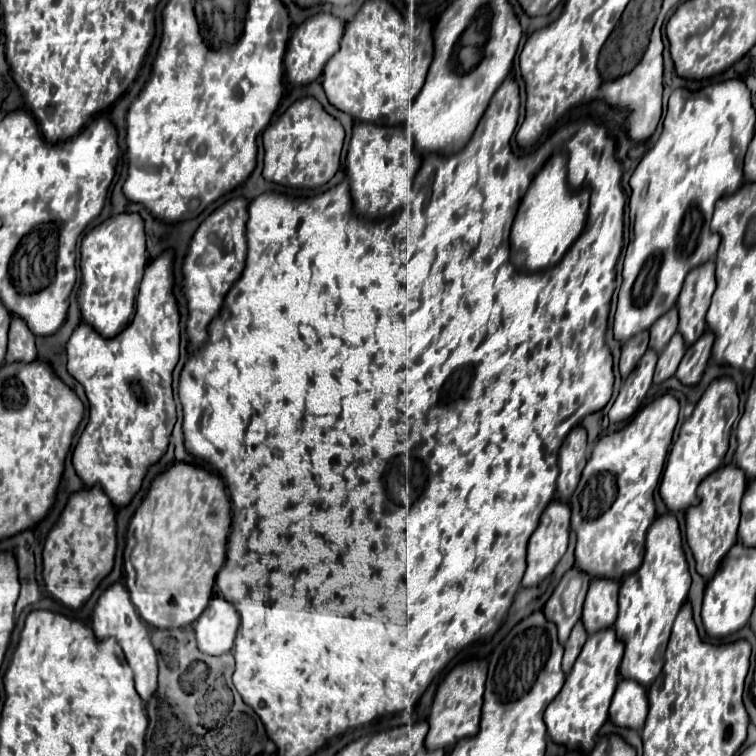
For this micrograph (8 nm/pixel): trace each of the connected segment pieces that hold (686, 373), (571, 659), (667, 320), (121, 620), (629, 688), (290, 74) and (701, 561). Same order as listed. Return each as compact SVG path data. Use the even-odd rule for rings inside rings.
M706 332L696 344L692 344L680 366L678 366L678 372L676 372L676 378L686 384L686 386L694 386L700 382L704 370L706 370L706 364L710 360L710 350L712 350L712 344L714 344L714 336L712 332Z
M578 622L578 624L574 626L574 630L572 630L572 634L570 634L568 642L566 642L566 646L564 646L562 670L564 670L566 674L572 670L572 666L574 666L574 662L576 662L576 658L578 658L580 650L582 650L582 646L584 646L586 638L588 638L588 634L586 634L586 630L584 630L582 622Z
M672 308L668 314L658 318L652 328L650 328L650 348L656 350L658 354L664 350L664 346L670 342L670 338L676 334L678 326L678 310Z
M116 582L112 584L98 600L94 614L92 614L92 630L96 640L106 640L106 638L116 638L118 644L124 650L126 662L130 664L130 668L134 670L134 682L136 682L136 692L140 694L140 698L144 702L148 702L156 690L158 690L158 664L156 664L156 650L150 642L150 628L146 626L146 622L136 614L136 608L130 602L130 594L128 590Z
M622 680L616 688L610 706L610 720L614 726L642 730L644 718L648 714L646 688L632 680Z
M316 14L304 24L300 24L292 34L284 56L284 70L286 70L288 82L294 86L306 86L318 80L328 58L332 58L332 54L336 54L336 50L340 48L342 34L344 34L344 24L332 14Z
M734 464L722 466L700 484L698 488L700 502L696 506L690 506L686 512L688 546L696 560L696 572L704 580L710 580L712 574L716 574L720 560L738 540L736 532L740 522L740 500L744 496L744 490L746 490L746 474Z

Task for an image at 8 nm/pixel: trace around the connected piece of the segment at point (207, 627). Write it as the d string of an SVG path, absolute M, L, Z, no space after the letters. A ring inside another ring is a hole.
M214 596L202 616L192 624L198 650L210 656L220 656L232 650L240 626L240 616L234 606L220 596Z

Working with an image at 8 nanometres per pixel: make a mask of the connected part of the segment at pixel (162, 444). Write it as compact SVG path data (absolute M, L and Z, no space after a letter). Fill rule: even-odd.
M164 252L146 266L136 302L136 314L124 332L114 338L102 338L88 324L80 324L66 344L68 372L84 386L90 402L90 420L72 454L72 464L84 486L100 486L114 506L128 506L132 502L148 468L164 456L172 428L176 424L172 370L180 358L180 314L172 294L172 282L172 252Z

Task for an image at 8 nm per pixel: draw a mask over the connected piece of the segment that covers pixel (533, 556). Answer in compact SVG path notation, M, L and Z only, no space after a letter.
M552 500L544 510L538 528L528 542L528 568L522 580L524 588L538 586L552 574L568 548L570 536L570 508L558 500Z

